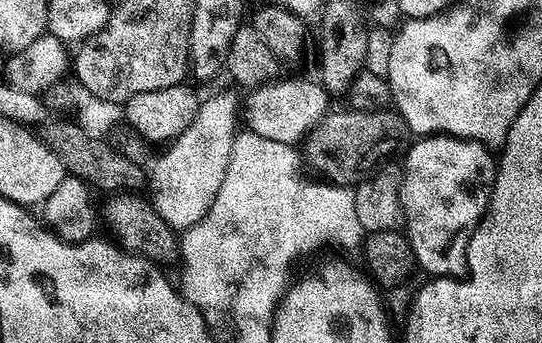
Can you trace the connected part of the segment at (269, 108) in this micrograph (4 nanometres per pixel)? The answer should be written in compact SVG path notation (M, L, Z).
M275 78L249 93L244 100L244 124L260 138L272 138L272 142L301 145L310 132L321 122L328 111L328 93L317 79L282 80Z

